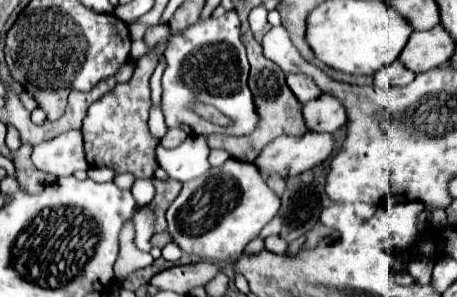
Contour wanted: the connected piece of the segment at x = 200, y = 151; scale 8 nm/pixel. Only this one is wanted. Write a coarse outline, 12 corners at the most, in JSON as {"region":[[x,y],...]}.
{"region":[[204,136],[174,150],[158,146],[156,160],[184,184],[212,168]]}

